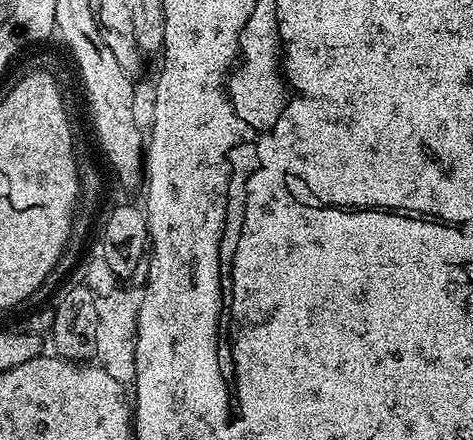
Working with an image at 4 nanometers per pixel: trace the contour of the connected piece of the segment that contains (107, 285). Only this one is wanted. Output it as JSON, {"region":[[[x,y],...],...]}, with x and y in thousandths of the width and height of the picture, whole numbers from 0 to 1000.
{"region":[[[201,580],[180,602],[178,650],[197,666],[205,705],[203,818],[243,864],[268,875],[285,861],[285,766],[290,725],[307,684],[307,648],[256,657],[241,648],[243,627],[216,580]]]}

